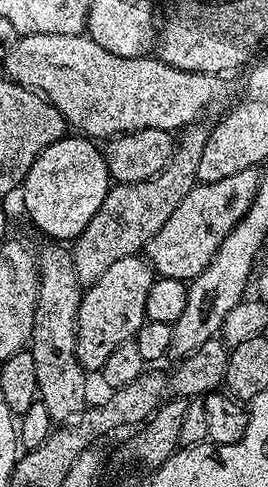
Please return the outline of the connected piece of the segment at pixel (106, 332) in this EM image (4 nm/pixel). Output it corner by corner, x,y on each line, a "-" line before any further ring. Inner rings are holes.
143,255
114,262
98,282
87,285
80,297
76,323
76,357
85,370
99,370
122,342
133,339
146,319
144,311
152,289
154,271

